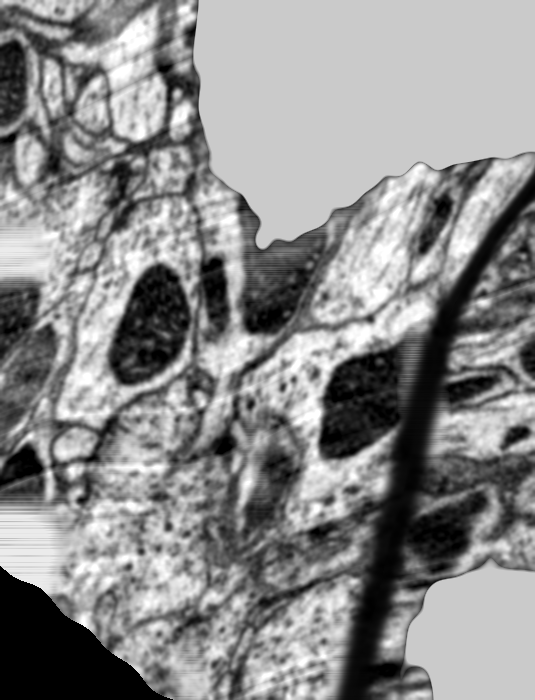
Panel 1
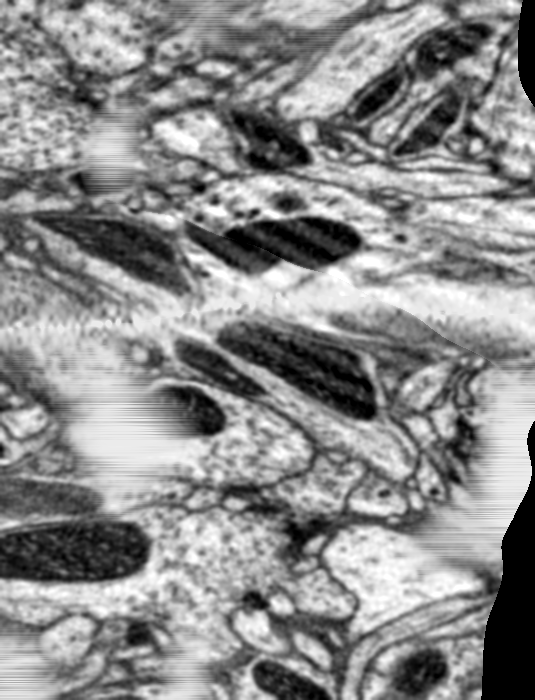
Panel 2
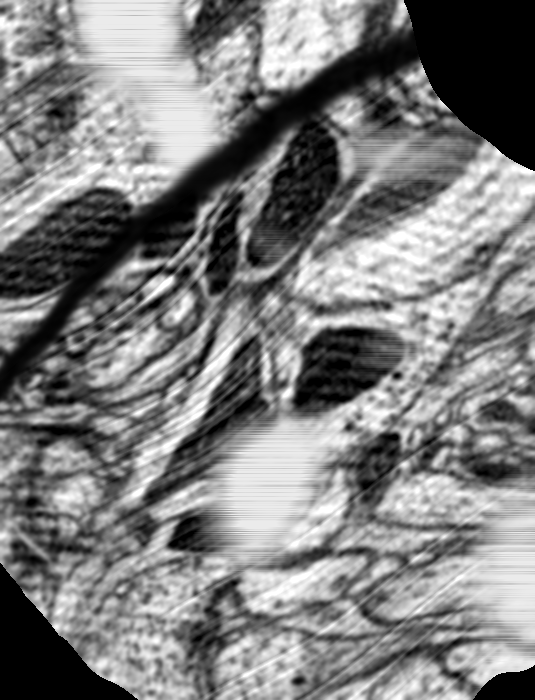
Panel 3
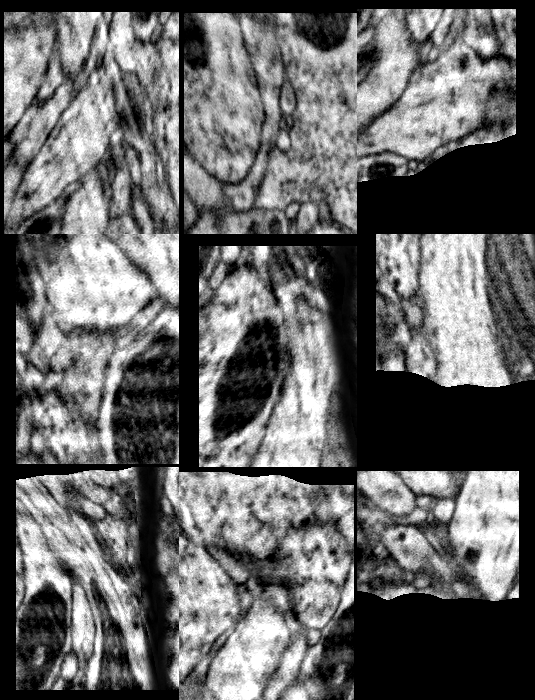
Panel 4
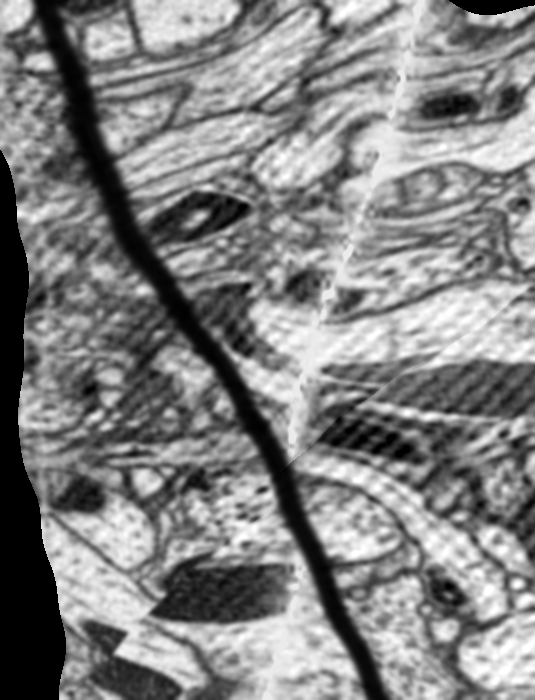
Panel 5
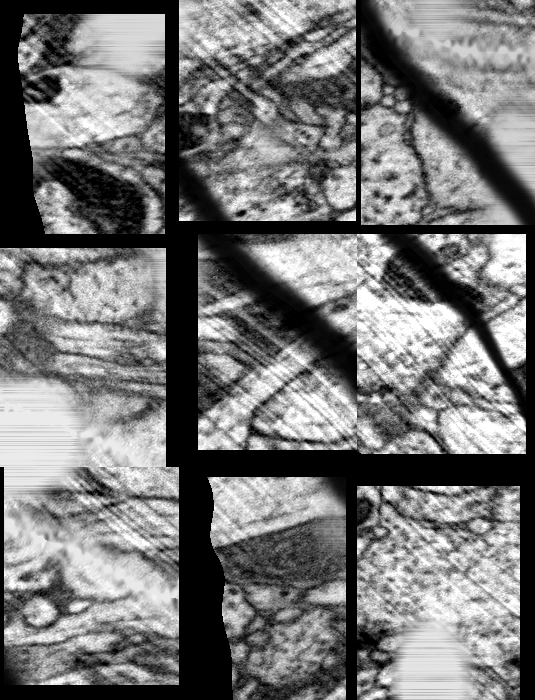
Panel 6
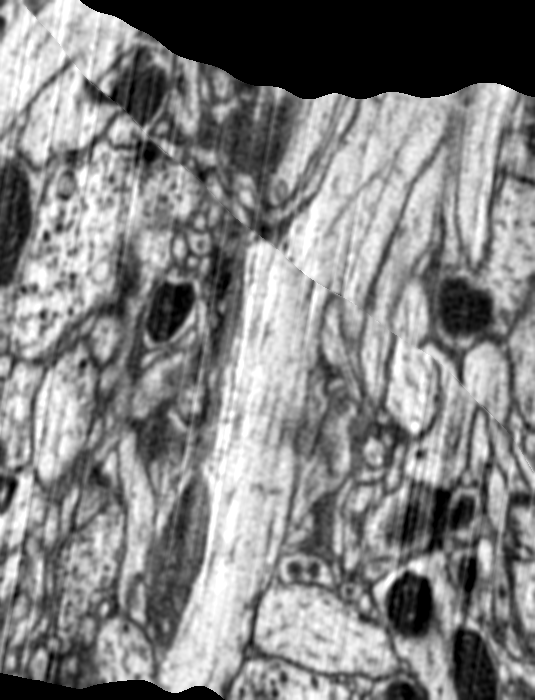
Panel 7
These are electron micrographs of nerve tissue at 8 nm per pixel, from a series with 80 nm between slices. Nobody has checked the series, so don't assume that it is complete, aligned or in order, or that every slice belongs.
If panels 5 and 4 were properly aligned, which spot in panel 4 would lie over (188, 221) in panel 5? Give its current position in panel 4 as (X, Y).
(344, 661)

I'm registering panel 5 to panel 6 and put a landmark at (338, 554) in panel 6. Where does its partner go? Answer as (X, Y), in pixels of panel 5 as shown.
(459, 398)

